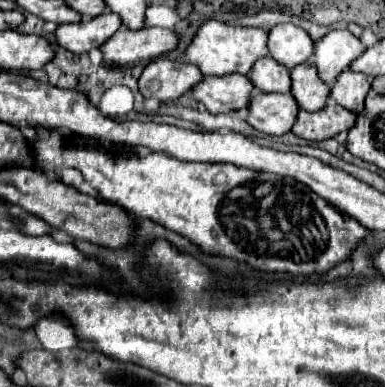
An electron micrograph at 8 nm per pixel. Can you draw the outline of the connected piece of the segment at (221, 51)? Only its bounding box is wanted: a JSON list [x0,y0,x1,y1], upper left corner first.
[185,21,267,77]

